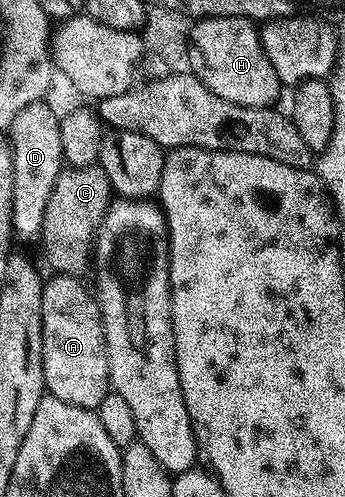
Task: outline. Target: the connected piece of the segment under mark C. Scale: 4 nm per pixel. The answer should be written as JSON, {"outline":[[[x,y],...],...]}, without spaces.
{"outline":[[[101,167],[63,168],[52,189],[40,234],[40,241],[46,244],[46,261],[54,268],[55,274],[81,278],[82,273],[89,269],[91,272],[98,229],[106,218],[111,200],[110,180]]]}

